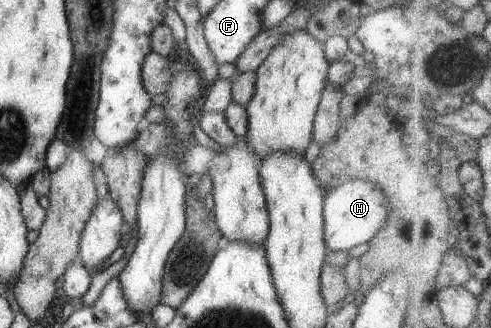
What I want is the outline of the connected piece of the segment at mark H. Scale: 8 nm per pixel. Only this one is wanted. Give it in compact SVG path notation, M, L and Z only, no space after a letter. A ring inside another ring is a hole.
M352 179L333 187L322 200L323 240L329 251L349 250L368 240L382 227L390 210L385 193L367 179Z

